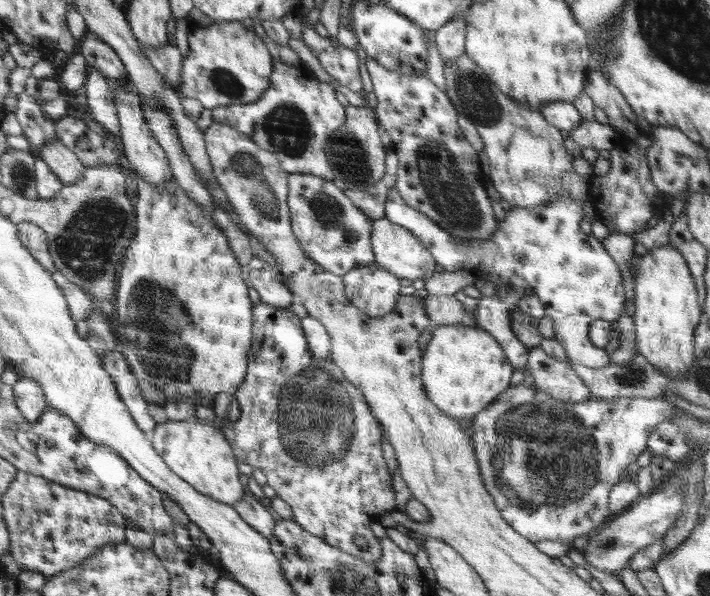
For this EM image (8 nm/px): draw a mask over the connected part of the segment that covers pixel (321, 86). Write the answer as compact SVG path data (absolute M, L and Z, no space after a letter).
M273 61L270 86L260 98L248 105L236 103L219 106L212 111L212 122L222 123L250 137L258 146L272 153L280 162L280 167L288 174L314 174L328 181L333 181L333 171L329 166L325 146L334 132L346 118L345 106L336 99L336 92L329 83L320 81L311 70L301 66L293 67L280 61Z

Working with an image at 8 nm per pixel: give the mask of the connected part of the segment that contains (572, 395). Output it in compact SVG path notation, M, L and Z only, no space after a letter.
M540 346L529 349L526 372L534 378L533 386L558 400L582 402L592 396L571 364L548 356Z

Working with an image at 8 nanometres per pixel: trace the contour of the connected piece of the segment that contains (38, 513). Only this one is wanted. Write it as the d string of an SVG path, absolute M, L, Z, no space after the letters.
M18 471L3 494L3 518L10 534L11 555L19 568L35 569L47 579L82 566L102 546L124 543L126 538L127 517L105 498L24 471Z

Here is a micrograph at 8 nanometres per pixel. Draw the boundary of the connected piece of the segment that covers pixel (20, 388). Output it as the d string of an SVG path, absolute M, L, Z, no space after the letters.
M28 377L18 378L12 385L18 412L24 415L28 422L35 423L48 407L46 395L39 382Z

